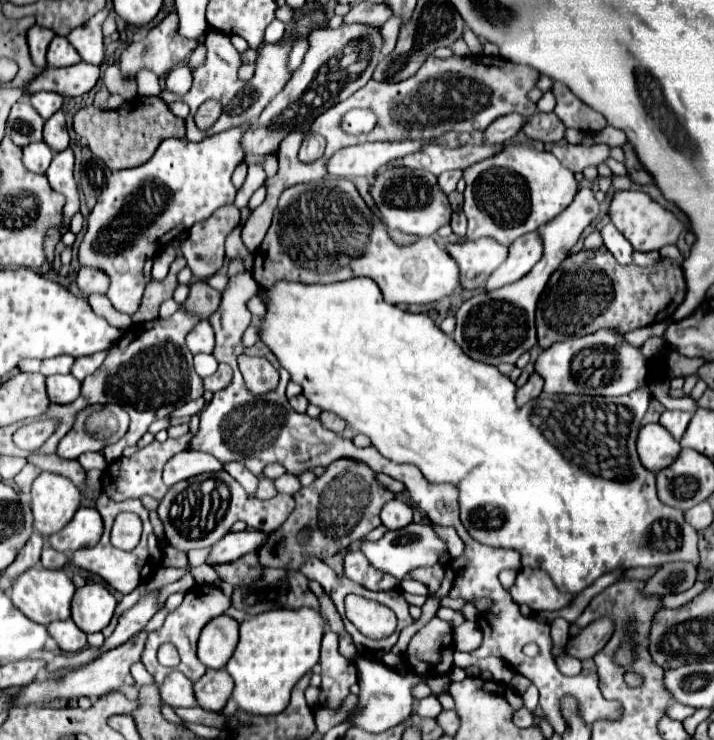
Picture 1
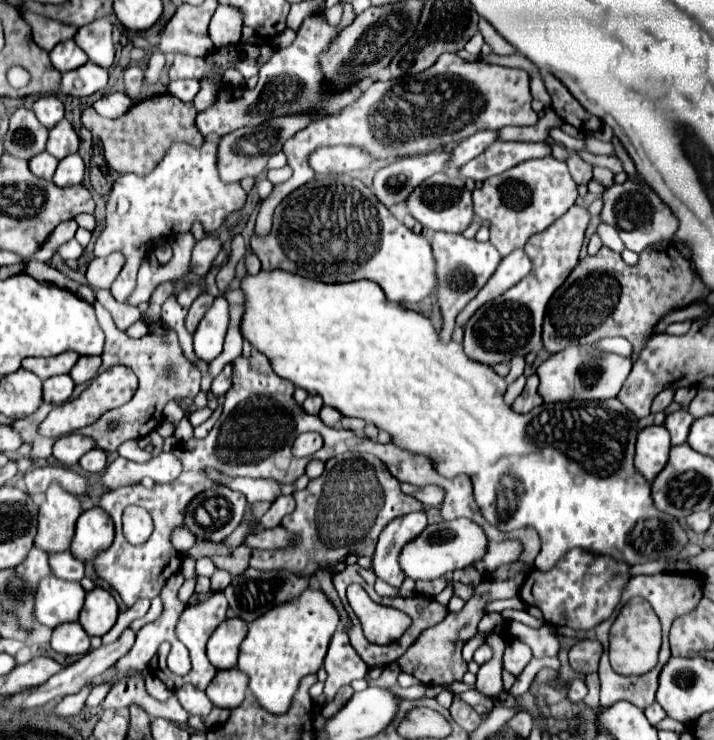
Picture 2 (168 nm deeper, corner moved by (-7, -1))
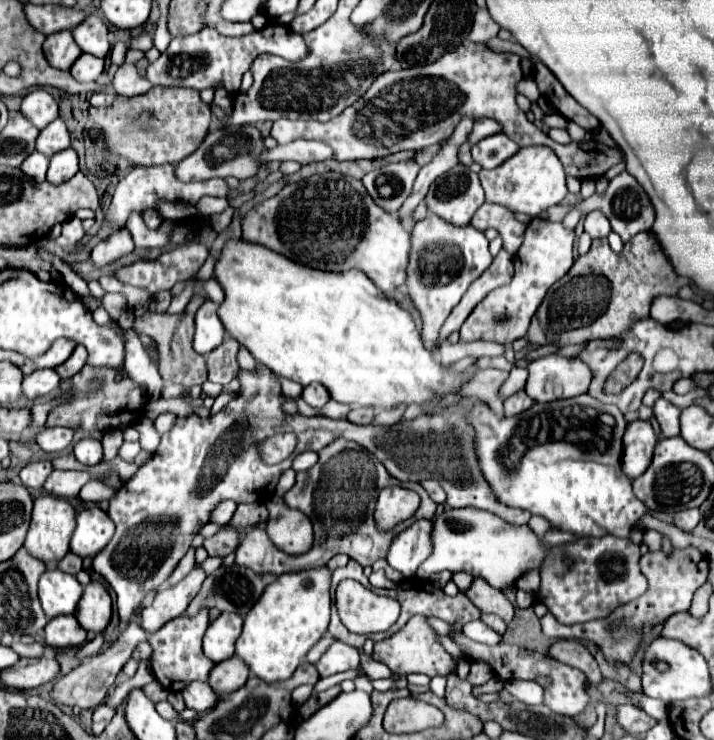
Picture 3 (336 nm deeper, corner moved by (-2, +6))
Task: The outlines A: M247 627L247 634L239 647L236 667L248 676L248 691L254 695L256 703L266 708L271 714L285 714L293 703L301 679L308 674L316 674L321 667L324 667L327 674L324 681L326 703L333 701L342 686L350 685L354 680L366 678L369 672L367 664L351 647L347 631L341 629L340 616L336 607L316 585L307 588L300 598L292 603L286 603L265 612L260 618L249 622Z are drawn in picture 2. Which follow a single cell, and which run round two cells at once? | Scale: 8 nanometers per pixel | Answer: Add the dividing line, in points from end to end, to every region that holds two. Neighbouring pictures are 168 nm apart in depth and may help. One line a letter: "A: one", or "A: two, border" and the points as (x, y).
A: two, border (339, 626), (330, 638), (323, 658), (324, 666)

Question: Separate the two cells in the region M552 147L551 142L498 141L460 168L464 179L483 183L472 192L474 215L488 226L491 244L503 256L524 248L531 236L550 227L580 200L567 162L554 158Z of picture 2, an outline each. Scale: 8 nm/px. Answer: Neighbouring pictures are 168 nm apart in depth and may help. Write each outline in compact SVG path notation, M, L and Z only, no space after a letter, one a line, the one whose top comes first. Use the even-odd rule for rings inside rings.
M498 141L460 168L460 175L483 182L531 159L552 155L551 142Z
M552 155L525 160L483 181L483 186L472 192L475 218L488 226L491 244L500 254L507 256L524 248L531 236L543 232L579 202L577 183L571 178L567 165Z

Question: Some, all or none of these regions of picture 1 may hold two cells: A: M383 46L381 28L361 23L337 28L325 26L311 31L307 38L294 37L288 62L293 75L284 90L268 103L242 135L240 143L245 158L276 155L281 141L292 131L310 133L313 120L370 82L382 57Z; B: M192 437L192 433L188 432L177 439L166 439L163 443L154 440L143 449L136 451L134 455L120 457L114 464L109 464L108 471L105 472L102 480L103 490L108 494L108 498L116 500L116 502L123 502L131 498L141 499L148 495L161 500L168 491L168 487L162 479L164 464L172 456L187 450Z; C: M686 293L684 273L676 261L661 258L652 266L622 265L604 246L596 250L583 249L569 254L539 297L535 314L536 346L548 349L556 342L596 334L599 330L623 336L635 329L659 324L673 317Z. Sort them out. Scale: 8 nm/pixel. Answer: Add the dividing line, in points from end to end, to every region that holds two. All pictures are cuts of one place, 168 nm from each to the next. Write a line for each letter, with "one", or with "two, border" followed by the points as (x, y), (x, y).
A: two, border (307, 38), (307, 49), (303, 59), (292, 71)
B: one
C: one

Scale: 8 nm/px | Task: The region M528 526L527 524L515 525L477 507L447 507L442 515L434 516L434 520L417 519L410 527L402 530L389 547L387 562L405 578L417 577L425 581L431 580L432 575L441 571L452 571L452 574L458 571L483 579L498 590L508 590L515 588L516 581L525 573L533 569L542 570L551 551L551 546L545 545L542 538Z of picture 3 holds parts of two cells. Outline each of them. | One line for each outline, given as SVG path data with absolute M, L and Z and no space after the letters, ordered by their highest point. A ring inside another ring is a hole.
M447 507L442 515L434 516L433 552L420 564L416 577L425 581L441 571L452 571L452 574L458 571L483 579L498 590L515 588L516 581L525 573L543 569L551 551L551 546L545 545L528 526L515 525L477 507Z
M417 519L402 530L389 547L387 562L403 577L416 577L420 564L433 552L433 520Z

